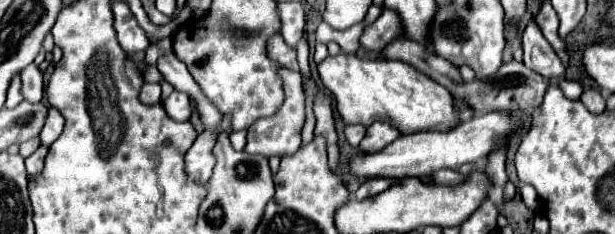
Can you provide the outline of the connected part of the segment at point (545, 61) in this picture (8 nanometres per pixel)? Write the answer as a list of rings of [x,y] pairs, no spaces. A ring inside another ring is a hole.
[[[528,21],[522,33],[522,49],[524,49],[524,65],[546,79],[562,79],[566,69],[562,61],[556,57],[554,49],[548,45],[536,21]]]

